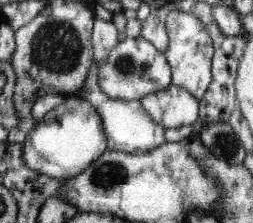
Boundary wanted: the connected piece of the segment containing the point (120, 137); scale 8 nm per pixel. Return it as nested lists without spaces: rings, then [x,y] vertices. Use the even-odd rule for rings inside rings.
[[[93,62],[81,89],[70,96],[87,101],[96,108],[100,117],[102,117],[107,137],[107,149],[109,151],[116,150],[119,152],[140,154],[152,152],[152,149],[160,148],[160,145],[167,143],[164,136],[165,127],[152,120],[139,100],[115,100],[100,90],[98,77],[101,73],[102,64]]]

